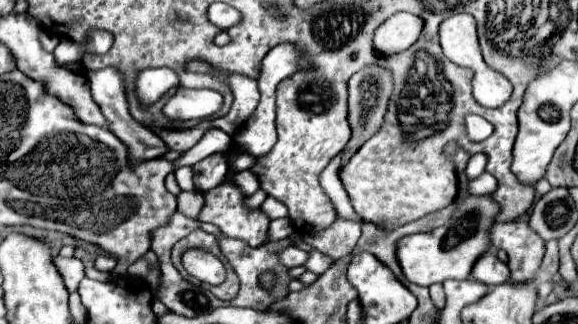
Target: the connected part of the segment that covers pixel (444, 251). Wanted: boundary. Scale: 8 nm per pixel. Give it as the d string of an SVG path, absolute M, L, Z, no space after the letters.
M461 192L457 200L459 208L449 224L431 232L403 236L397 242L397 260L409 282L417 286L431 286L435 282L445 282L451 278L465 280L469 278L475 260L485 250L489 250L489 228L493 226L493 218L499 212L497 202L491 196L469 196L465 192Z

